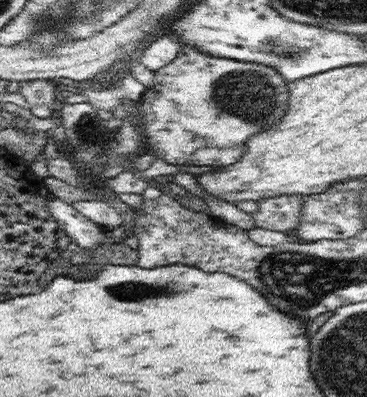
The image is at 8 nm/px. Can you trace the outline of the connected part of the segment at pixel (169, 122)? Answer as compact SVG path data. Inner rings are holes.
M185 43L173 62L154 72L153 84L144 88L139 115L135 119L142 127L149 151L169 164L231 166L243 156L249 136L279 124L290 97L287 83L276 68L209 56Z

